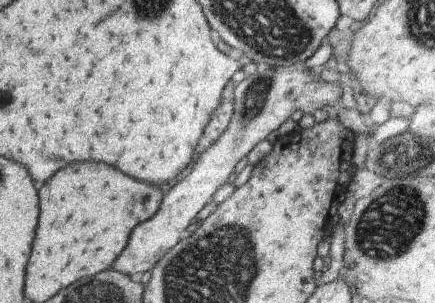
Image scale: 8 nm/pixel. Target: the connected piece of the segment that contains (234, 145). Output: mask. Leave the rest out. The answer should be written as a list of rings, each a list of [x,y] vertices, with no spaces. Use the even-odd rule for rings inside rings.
[[[276,66],[264,72],[249,74],[233,90],[233,112],[228,125],[209,147],[197,153],[195,162],[190,163],[187,174],[163,195],[156,213],[143,224],[138,224],[128,236],[123,252],[117,256],[113,268],[123,274],[141,274],[151,270],[155,263],[183,238],[185,228],[194,223],[194,216],[210,202],[219,187],[225,185],[227,178],[238,171],[247,153],[257,142],[261,142],[273,128],[291,118],[295,110],[313,116],[326,112],[329,107],[337,107],[341,89],[336,83],[325,83],[301,66],[291,70]]]

